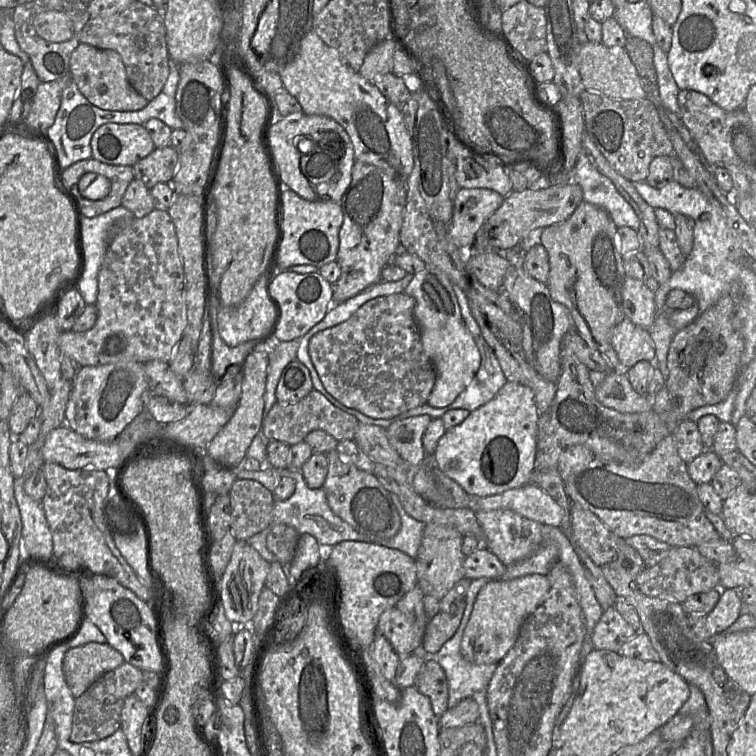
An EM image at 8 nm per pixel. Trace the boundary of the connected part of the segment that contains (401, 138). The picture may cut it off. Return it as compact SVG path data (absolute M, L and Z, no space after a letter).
M314 30L303 38L299 52L279 75L284 88L297 99L305 114L330 117L346 130L354 147L355 161L374 165L398 177L407 178L411 174L414 168L414 154L402 111L392 104L374 83L352 70L338 51L326 45Z

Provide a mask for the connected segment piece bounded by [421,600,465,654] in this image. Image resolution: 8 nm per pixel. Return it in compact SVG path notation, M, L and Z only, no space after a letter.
M465 600L457 603L455 614L439 611L429 619L421 643L427 652L437 653L443 644L455 634L460 625L464 609Z

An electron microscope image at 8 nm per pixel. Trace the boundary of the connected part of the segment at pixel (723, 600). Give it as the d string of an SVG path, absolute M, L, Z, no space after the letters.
M734 588L721 589L719 601L707 615L712 637L728 629L742 614L742 601L738 590Z

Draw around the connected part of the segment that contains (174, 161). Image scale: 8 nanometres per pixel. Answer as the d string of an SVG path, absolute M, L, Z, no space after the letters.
M172 145L155 148L133 165L134 177L151 190L157 183L171 183L178 163L179 152Z

